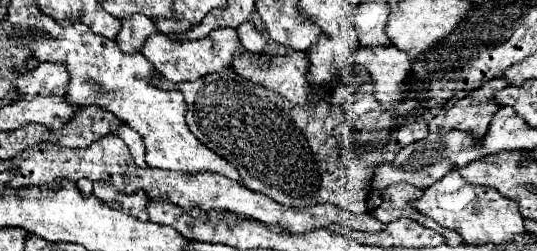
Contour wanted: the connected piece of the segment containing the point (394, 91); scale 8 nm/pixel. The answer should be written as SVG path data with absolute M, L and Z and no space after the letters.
M361 47L355 51L353 61L357 65L363 65L373 79L375 85L375 97L383 111L397 117L399 113L409 113L417 107L415 101L407 99L403 101L403 89L405 79L411 71L411 59L395 49L389 47Z

